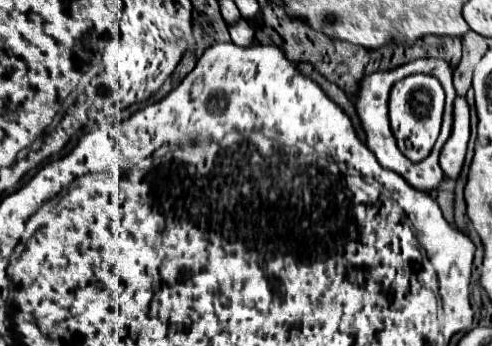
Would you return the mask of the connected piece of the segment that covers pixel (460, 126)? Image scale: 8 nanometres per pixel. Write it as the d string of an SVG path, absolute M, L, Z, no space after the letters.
M456 97L454 101L454 125L448 141L444 143L440 151L440 167L444 175L450 179L456 179L460 175L464 157L466 157L466 145L470 137L470 123L468 123L468 103L464 97Z

